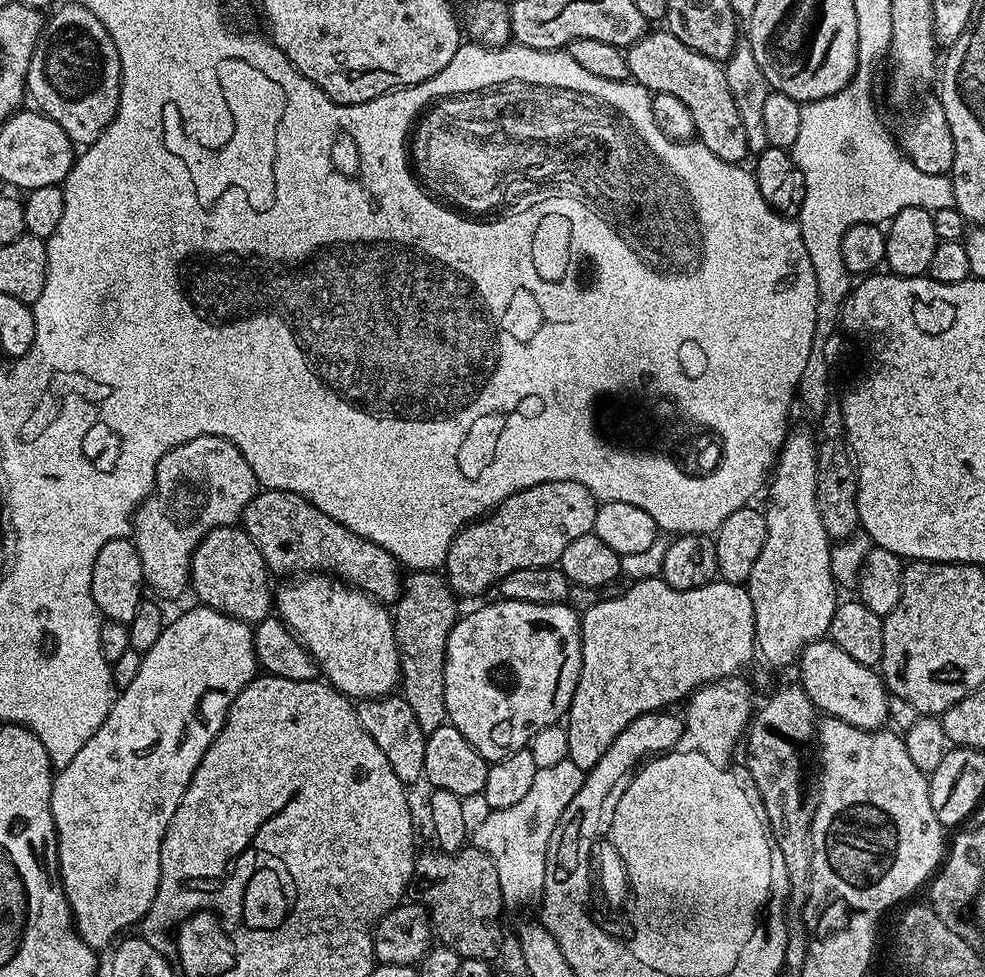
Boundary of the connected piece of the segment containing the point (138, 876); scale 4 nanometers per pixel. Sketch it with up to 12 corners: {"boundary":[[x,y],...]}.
{"boundary":[[169,619],[55,773],[60,881],[94,950],[139,925],[253,629]]}

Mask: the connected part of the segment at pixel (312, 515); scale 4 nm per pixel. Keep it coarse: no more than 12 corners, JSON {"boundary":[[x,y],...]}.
{"boundary":[[257,491],[242,527],[269,573],[327,570],[385,606],[402,568],[298,494]]}

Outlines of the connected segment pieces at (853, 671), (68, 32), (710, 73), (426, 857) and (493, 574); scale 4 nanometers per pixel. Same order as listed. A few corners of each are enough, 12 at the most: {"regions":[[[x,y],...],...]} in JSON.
{"regions":[[[831,638],[800,655],[799,687],[825,717],[879,729],[888,697],[875,667]],[[79,2],[47,17],[26,92],[73,145],[116,117],[120,59]],[[667,30],[627,49],[631,79],[690,110],[699,143],[749,159],[717,61]],[[481,848],[421,851],[415,899],[434,936],[495,961],[506,911]],[[542,482],[465,524],[442,565],[457,597],[559,565],[596,497]]]}

